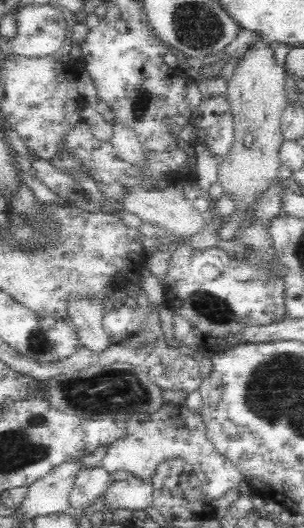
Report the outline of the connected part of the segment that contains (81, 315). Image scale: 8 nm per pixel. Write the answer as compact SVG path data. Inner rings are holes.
M72 297L67 302L66 315L74 325L81 347L102 352L111 346L102 323L108 310L110 307L104 301L94 302L90 297Z

